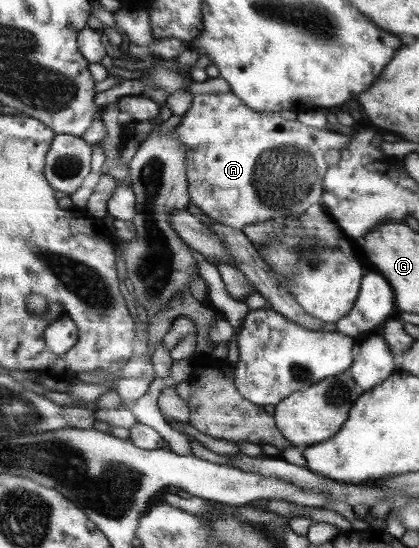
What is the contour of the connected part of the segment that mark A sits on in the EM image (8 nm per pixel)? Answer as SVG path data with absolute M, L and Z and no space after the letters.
M235 94L192 95L189 109L173 129L183 148L186 163L186 183L190 204L209 219L214 219L231 229L241 230L244 225L257 224L269 219L303 214L313 204L321 204L325 188L322 185L326 173L327 150L343 150L351 139L326 127L316 129L287 120L277 112L255 111L248 108Z

